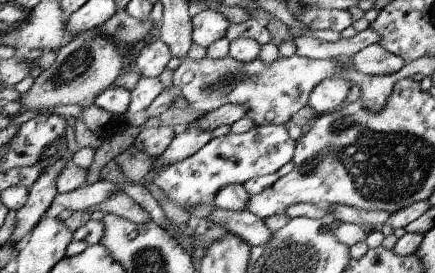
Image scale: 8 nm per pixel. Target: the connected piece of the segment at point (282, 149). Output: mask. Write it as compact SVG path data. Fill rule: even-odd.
M287 125L255 126L246 133L228 133L222 137L211 139L198 153L192 157L174 161L172 165L164 165L160 169L160 157L150 157L152 167L146 177L150 183L161 189L170 201L180 205L185 211L197 205L208 205L216 199L216 195L224 185L238 183L240 185L252 178L274 174L292 160L296 142L290 138Z

